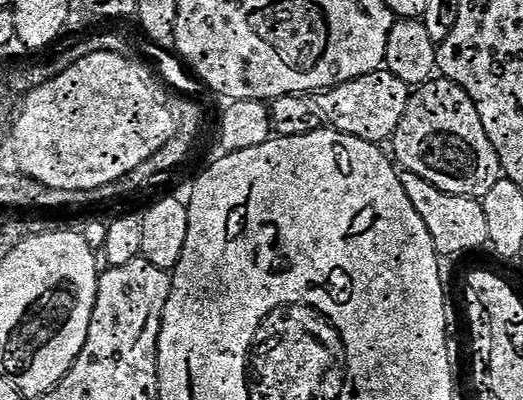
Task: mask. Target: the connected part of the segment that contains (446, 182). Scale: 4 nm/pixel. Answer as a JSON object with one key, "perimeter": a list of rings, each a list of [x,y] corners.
{"perimeter":[[[433,78],[409,95],[406,114],[402,114],[402,122],[398,122],[390,148],[395,163],[403,171],[426,178],[426,182],[446,194],[483,201],[494,182],[502,179],[498,150],[494,150],[490,134],[486,134],[486,126],[482,126],[482,118],[478,118],[470,94],[466,94],[462,86],[443,78]]]}

